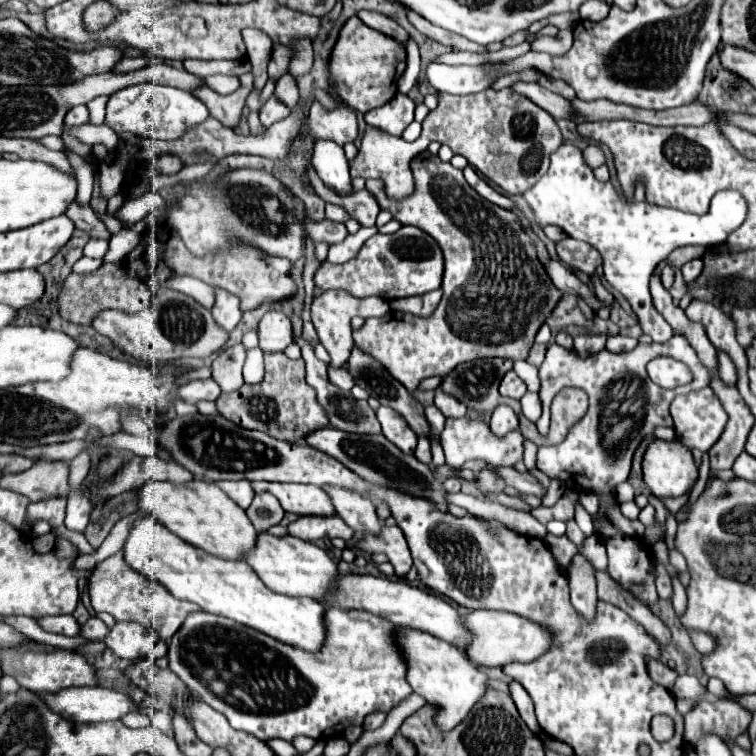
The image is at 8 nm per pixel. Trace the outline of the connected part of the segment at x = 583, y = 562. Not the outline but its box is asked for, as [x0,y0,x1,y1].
[568,554,598,622]

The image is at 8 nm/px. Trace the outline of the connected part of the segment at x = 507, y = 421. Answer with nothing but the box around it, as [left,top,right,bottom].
[490,404,518,436]

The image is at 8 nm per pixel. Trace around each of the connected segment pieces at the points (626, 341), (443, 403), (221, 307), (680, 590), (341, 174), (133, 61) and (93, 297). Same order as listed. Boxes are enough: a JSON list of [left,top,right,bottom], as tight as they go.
[[606,336,638,352],[434,388,468,418],[214,288,242,332],[671,577,687,617],[312,140,354,196],[112,56,148,74],[58,262,150,324]]

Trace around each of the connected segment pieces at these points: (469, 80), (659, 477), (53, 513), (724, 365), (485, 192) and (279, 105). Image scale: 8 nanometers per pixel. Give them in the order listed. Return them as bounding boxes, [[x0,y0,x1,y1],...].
[[420,64,492,94],[642,440,698,500],[26,498,66,528],[718,350,736,386],[464,166,514,210],[260,94,290,128]]

